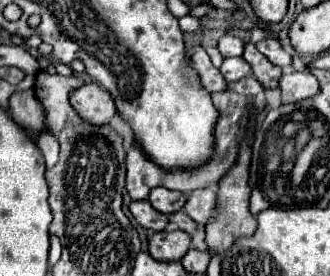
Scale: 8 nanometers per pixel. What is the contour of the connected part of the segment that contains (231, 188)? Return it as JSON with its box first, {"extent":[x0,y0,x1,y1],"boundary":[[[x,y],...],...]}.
{"extent":[206,135,256,257],"boundary":[[[252,135],[246,137],[240,149],[240,157],[236,165],[220,179],[218,187],[218,213],[216,217],[206,225],[206,245],[210,255],[226,257],[230,247],[238,241],[238,237],[250,237],[256,231],[256,217],[248,211],[248,197],[250,197],[250,185],[248,185],[248,167],[250,167],[250,141]]]}

